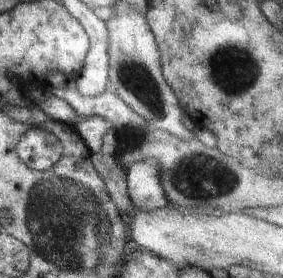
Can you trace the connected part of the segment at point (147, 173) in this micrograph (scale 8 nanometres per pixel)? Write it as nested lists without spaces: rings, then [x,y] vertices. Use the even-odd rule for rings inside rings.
[[[153,157],[136,159],[127,168],[128,195],[137,211],[153,211],[171,206],[163,194],[159,162]]]

